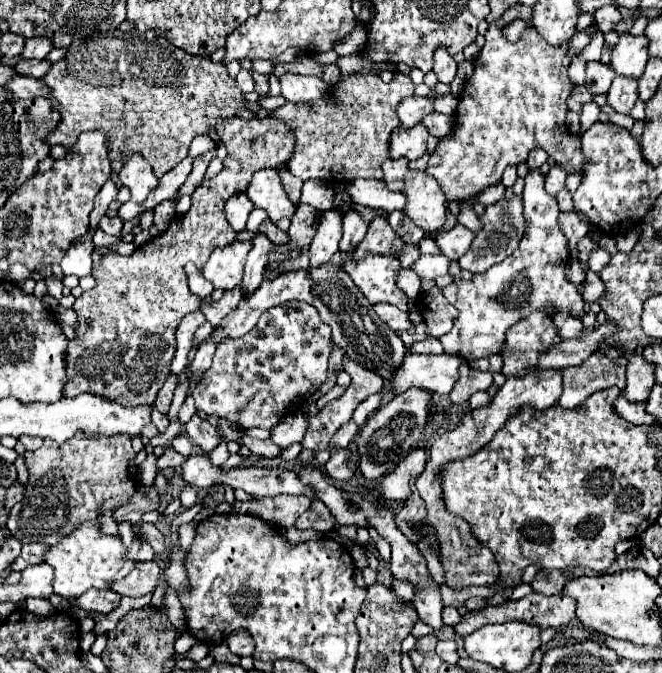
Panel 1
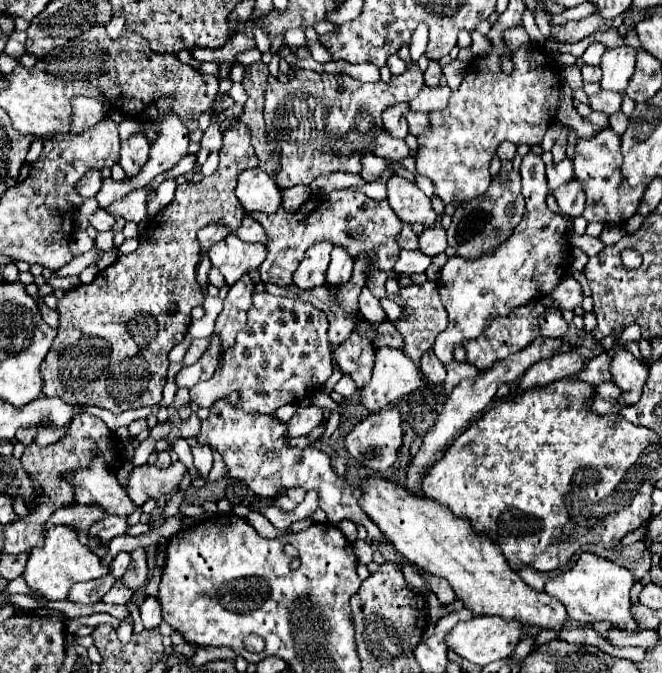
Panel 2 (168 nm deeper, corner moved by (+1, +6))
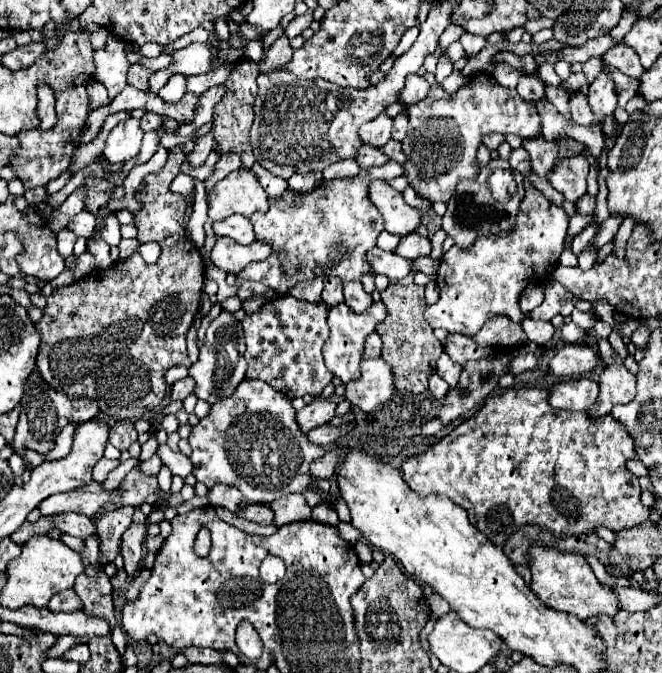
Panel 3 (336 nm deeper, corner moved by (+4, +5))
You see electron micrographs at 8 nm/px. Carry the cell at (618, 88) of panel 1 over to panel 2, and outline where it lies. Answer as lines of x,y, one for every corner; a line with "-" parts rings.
600,89
598,93
588,97
588,105
592,111
602,111
606,115
614,115
620,111
620,103
622,103
622,93
612,93
612,91
604,91

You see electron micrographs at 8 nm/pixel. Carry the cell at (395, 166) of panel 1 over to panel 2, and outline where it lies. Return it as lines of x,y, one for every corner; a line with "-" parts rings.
368,153
366,157
362,157
362,171
360,171
360,177
362,177
364,181
374,181
374,179
378,179
378,177
382,175
382,171
384,171
388,165
390,165
390,161
380,159
380,157

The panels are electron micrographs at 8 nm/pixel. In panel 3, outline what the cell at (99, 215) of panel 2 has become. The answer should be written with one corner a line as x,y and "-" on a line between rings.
89,210
79,212
79,214
69,222
69,228
71,228
77,236
83,236
83,238
93,236
93,232
95,232
95,214
91,214

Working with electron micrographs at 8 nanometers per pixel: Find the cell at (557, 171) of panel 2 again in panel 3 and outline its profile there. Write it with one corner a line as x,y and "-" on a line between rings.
535,138
533,142
523,142
523,148
529,152
533,172
547,178
557,162
557,146
553,142
547,142
541,138

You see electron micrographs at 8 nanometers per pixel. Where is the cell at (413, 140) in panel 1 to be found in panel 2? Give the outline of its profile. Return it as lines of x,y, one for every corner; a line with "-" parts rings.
382,131
376,137
376,145
374,145
372,153
378,155
378,157
382,157
382,159
388,159
388,161
398,161
398,159
408,157
410,149
404,143
404,139
394,139
392,135
388,135
388,133

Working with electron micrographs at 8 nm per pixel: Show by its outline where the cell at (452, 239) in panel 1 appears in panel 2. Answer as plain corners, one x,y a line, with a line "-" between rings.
440,225
426,227
418,235
418,249
422,253
426,253
428,257
434,257
434,255
442,253
446,247
448,247
448,243
446,243
446,231

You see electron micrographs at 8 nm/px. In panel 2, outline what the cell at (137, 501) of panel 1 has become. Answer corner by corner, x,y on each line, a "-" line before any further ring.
70,505
70,507
60,507
56,509
56,513
52,513
52,517
48,519
46,529
56,527
56,525
68,525
72,529
82,529
88,531
88,527
106,517
104,509
100,507
82,507
82,505

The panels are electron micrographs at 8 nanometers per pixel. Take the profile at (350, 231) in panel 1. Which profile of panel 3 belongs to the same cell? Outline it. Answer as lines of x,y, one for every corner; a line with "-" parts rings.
327,276
325,278
325,288
323,288
323,302
327,306
335,306
343,302
343,280
337,276

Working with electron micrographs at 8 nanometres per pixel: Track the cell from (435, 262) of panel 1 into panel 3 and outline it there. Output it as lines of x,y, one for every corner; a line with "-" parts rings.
377,246
373,250
369,250
369,262
373,262
373,270
377,274
385,274
389,278
389,282
397,282
397,280
403,280
405,276
413,274
413,260
401,258
393,252
385,252

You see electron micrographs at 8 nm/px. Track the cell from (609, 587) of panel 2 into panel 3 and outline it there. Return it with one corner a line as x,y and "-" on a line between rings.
533,546
529,548
531,554
531,590
551,606
553,610
569,612
575,614
579,620
587,622
597,618
599,614
615,616
619,612
619,598
613,594
611,588
603,588
603,584
595,578
589,562
581,554
561,554
555,548
543,548
543,546

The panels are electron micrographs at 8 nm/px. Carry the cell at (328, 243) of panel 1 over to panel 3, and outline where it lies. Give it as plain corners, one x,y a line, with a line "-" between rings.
315,276
313,280
295,284
295,286
289,290
289,294
295,296
295,298
301,298
301,300
319,302
319,300
321,300
321,290
323,290
323,278
321,278
321,276

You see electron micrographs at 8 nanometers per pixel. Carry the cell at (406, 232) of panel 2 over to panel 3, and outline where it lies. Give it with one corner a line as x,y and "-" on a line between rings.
383,230
383,234
381,234
379,240
377,240
377,246
383,248
383,250
389,250
389,252
395,252
397,246
399,246
399,240
401,240
399,236
387,234
387,230

